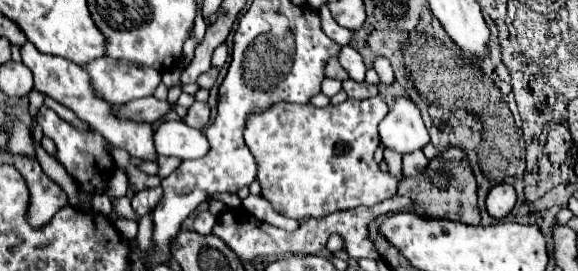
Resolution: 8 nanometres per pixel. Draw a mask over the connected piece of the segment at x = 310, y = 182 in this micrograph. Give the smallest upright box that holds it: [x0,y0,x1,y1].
[244,96,398,220]

